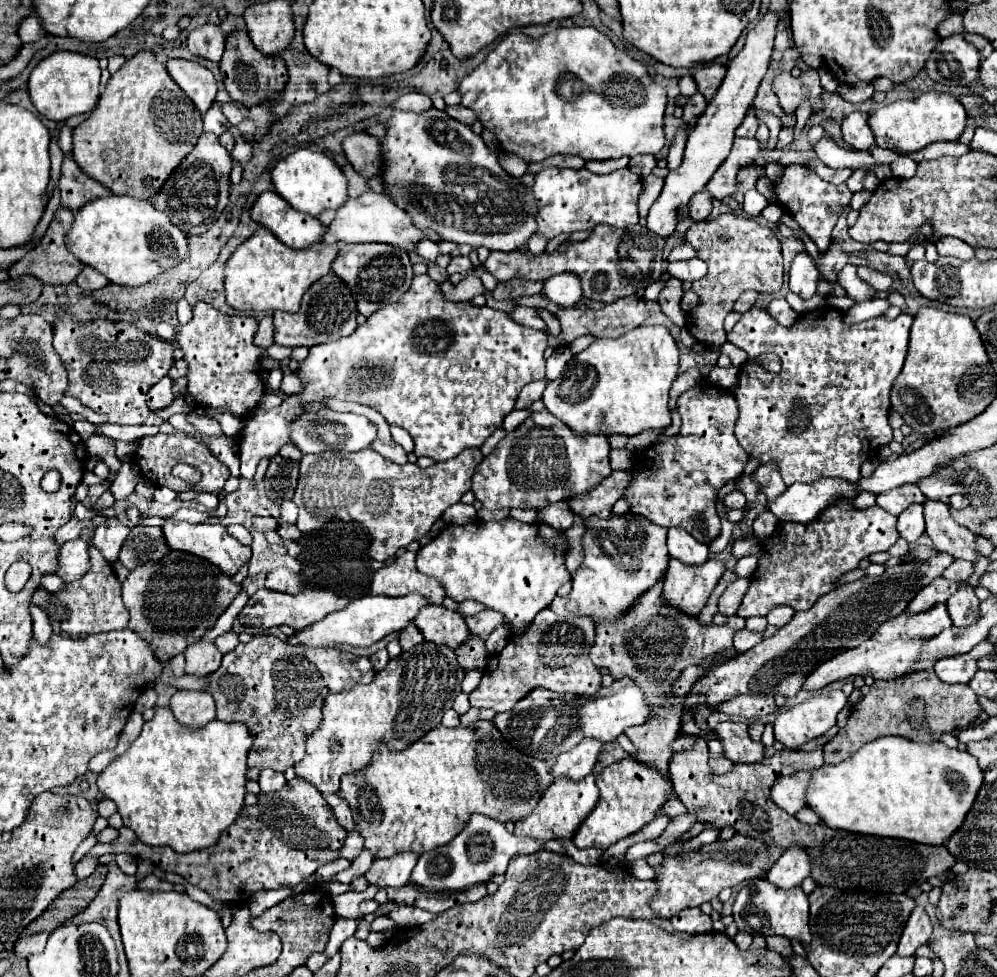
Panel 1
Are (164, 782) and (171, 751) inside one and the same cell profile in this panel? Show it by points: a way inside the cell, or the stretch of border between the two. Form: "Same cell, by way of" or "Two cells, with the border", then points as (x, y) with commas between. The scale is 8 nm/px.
Same cell, by way of (170, 768)

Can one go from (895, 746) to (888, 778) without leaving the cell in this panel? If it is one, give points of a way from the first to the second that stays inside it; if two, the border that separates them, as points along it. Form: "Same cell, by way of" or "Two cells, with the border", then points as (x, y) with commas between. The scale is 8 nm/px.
Same cell, by way of (894, 762)

